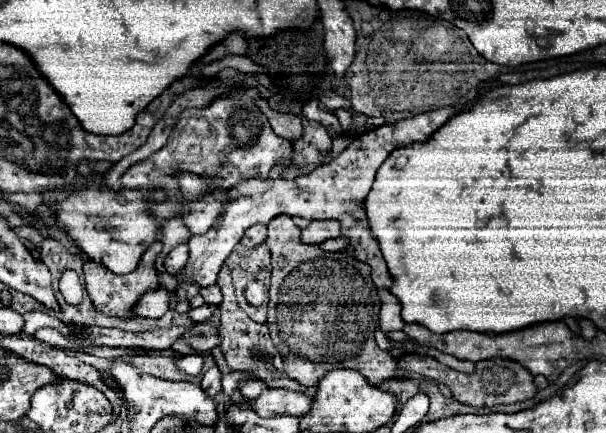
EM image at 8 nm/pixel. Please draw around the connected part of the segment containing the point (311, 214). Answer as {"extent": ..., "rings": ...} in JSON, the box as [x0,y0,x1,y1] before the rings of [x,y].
{"extent":[177,80,501,288],"rings":[[[491,80],[485,82],[475,96],[475,100],[465,102],[461,106],[445,106],[427,114],[419,114],[409,120],[401,120],[395,124],[383,124],[379,128],[373,128],[361,136],[355,136],[355,140],[349,144],[345,152],[341,152],[339,158],[333,158],[329,164],[317,166],[309,174],[301,174],[293,180],[287,178],[255,178],[255,180],[243,180],[237,184],[237,188],[231,188],[231,192],[225,196],[221,204],[221,216],[215,220],[215,224],[205,234],[193,234],[189,238],[189,262],[185,270],[177,276],[179,282],[183,280],[195,280],[199,286],[211,286],[217,280],[217,274],[225,262],[225,258],[231,254],[233,246],[241,240],[243,232],[253,224],[267,224],[271,218],[279,214],[289,216],[301,216],[307,220],[325,220],[335,218],[341,222],[341,234],[351,238],[351,246],[355,248],[353,256],[361,262],[367,262],[373,272],[373,282],[377,288],[391,288],[393,276],[387,270],[387,264],[381,262],[381,248],[377,238],[371,234],[367,216],[365,216],[365,196],[369,194],[375,174],[379,166],[387,160],[387,156],[405,144],[411,142],[425,142],[429,140],[437,128],[441,128],[449,118],[453,118],[459,112],[465,112],[471,108],[481,96],[489,94],[493,88],[499,88],[501,82]]]}

